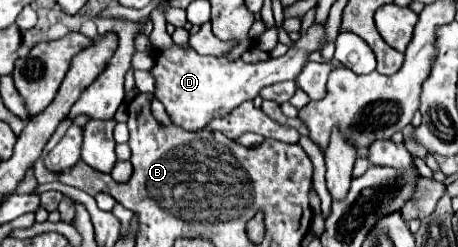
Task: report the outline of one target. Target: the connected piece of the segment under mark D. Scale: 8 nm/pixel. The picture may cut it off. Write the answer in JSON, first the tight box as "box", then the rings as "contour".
{"box":[152,24,326,130],"contour":[[[312,24],[306,34],[300,36],[300,40],[294,42],[294,46],[280,58],[246,64],[244,60],[230,60],[230,58],[216,58],[216,56],[200,56],[190,46],[180,48],[172,46],[168,50],[156,50],[156,66],[152,68],[152,74],[156,78],[156,92],[154,96],[164,104],[168,116],[174,124],[182,126],[184,130],[200,130],[210,120],[222,118],[230,114],[238,104],[244,100],[256,98],[264,86],[294,80],[304,64],[308,62],[308,56],[326,42],[326,30],[324,24]]]}

